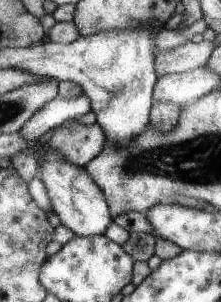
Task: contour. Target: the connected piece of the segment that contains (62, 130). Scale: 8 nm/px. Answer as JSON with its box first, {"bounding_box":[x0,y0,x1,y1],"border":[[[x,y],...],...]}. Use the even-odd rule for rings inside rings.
{"bounding_box":[34,123,104,166],"border":[[[97,123],[90,125],[67,124],[57,126],[49,139],[37,146],[34,158],[38,166],[47,157],[61,157],[71,164],[82,166],[95,158],[103,148],[104,132]]]}

